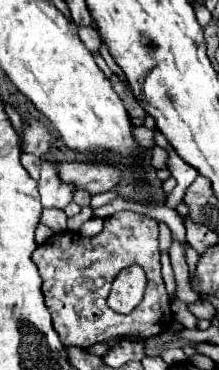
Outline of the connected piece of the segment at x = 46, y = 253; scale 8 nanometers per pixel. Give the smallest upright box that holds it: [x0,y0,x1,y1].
[31,212,173,348]

